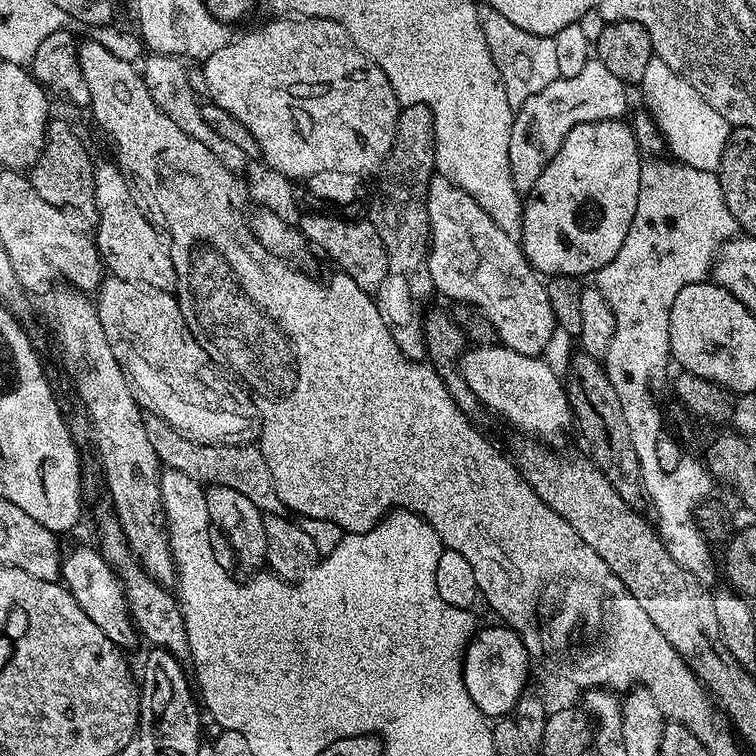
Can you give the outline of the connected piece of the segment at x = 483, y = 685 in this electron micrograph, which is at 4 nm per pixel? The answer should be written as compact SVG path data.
M481 627L464 651L462 671L466 690L474 705L487 718L504 718L513 711L516 703L525 694L528 684L530 657L522 638L511 628Z

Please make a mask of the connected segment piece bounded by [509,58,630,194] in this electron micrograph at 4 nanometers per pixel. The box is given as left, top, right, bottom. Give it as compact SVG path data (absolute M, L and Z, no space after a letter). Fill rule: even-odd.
M590 58L575 78L561 76L550 82L546 90L538 90L534 98L526 98L526 102L515 109L510 130L510 178L517 192L531 192L534 182L538 182L542 170L546 170L550 158L558 154L566 134L570 134L574 126L627 117L628 92L629 85L616 78L601 60Z

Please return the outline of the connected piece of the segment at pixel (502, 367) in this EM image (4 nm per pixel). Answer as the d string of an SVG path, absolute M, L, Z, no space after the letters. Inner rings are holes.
M494 343L469 347L458 361L458 371L483 407L493 408L502 419L529 432L529 437L549 442L558 439L568 427L571 429L574 421L565 385L546 361Z

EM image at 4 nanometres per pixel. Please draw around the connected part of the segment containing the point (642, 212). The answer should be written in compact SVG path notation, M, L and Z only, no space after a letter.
M648 158L640 165L640 189L638 190L638 210L634 210L634 222L630 222L630 234L622 242L622 247L606 266L595 273L594 284L602 290L606 302L610 302L610 310L614 310L616 329L614 338L608 347L608 353L602 358L606 374L610 378L610 386L614 386L618 394L618 402L622 402L622 414L626 414L626 430L630 430L630 442L634 446L634 454L638 456L638 466L642 470L642 482L647 503L652 504L651 515L660 541L670 550L670 558L698 578L706 586L712 586L716 576L718 580L718 560L712 557L713 545L698 530L696 525L696 508L709 499L707 471L664 472L658 466L658 438L662 435L660 428L660 408L656 405L656 387L667 381L668 364L670 365L670 306L674 306L674 298L680 291L691 284L701 283L711 273L718 253L729 240L737 235L736 219L730 214L730 206L726 206L726 198L722 194L720 178L716 172L694 170L694 166L681 164L675 158Z

